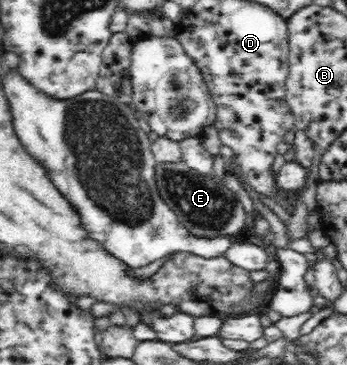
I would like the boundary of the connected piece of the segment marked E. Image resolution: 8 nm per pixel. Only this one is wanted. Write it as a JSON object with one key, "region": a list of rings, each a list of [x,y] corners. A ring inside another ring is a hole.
{"region":[[[184,161],[177,162],[163,162],[155,164],[156,167],[156,182],[160,190],[160,196],[164,198],[164,202],[176,213],[178,220],[196,236],[203,236],[204,238],[216,238],[217,236],[232,236],[238,233],[243,233],[247,228],[247,213],[242,206],[242,203],[235,197],[226,185],[217,183],[213,176],[200,177],[198,172],[192,170]]]}

